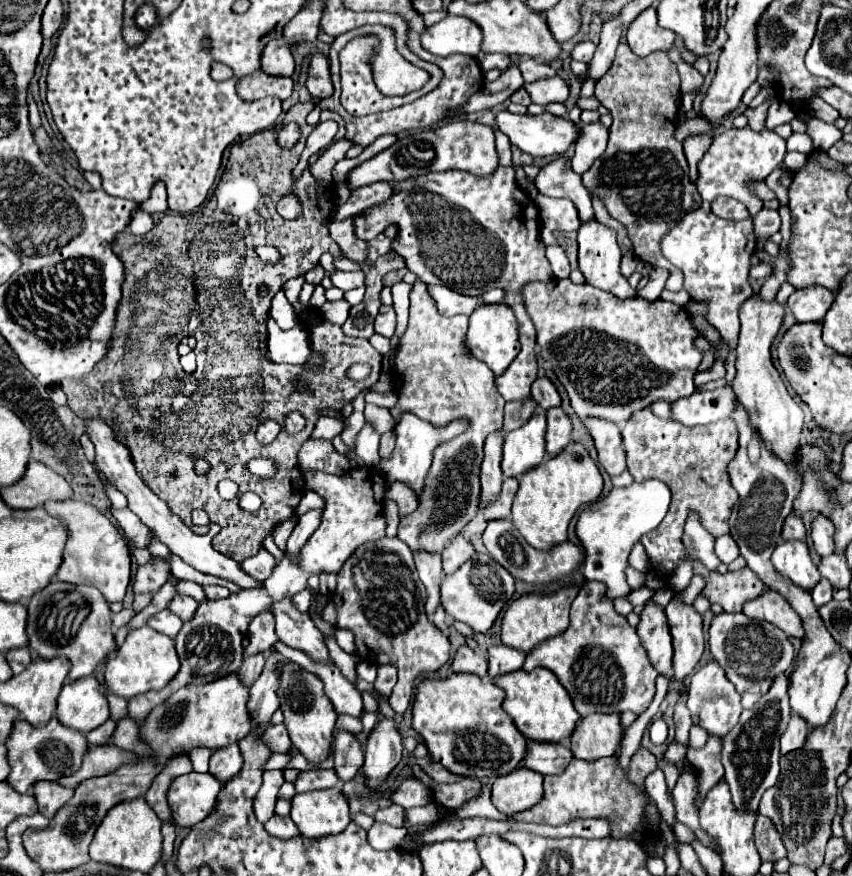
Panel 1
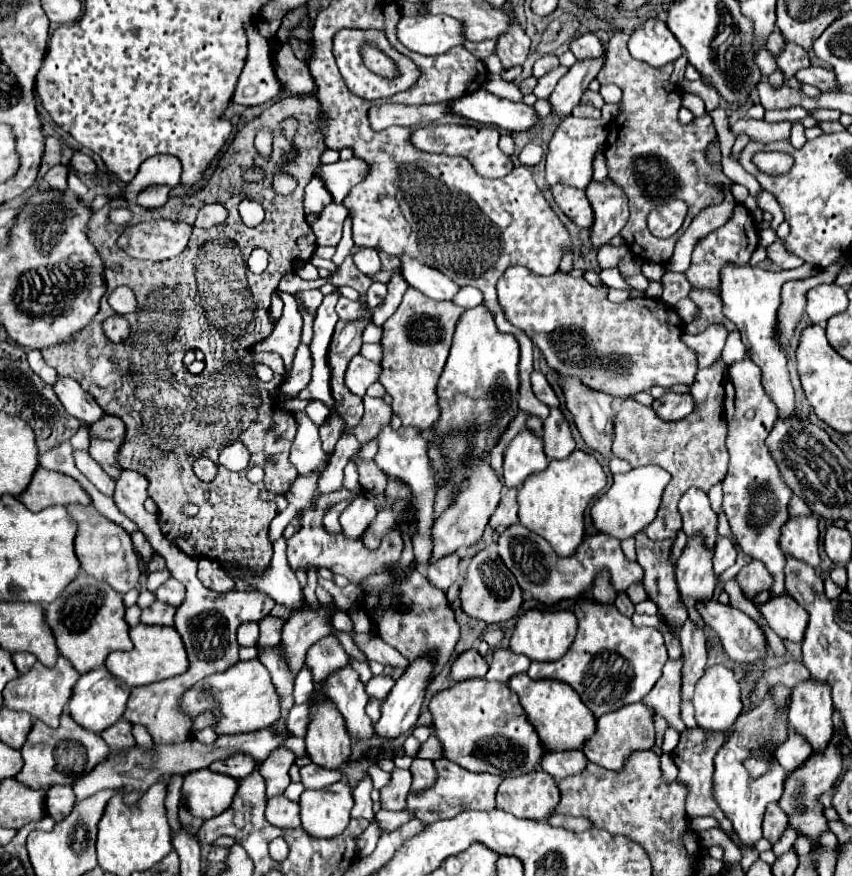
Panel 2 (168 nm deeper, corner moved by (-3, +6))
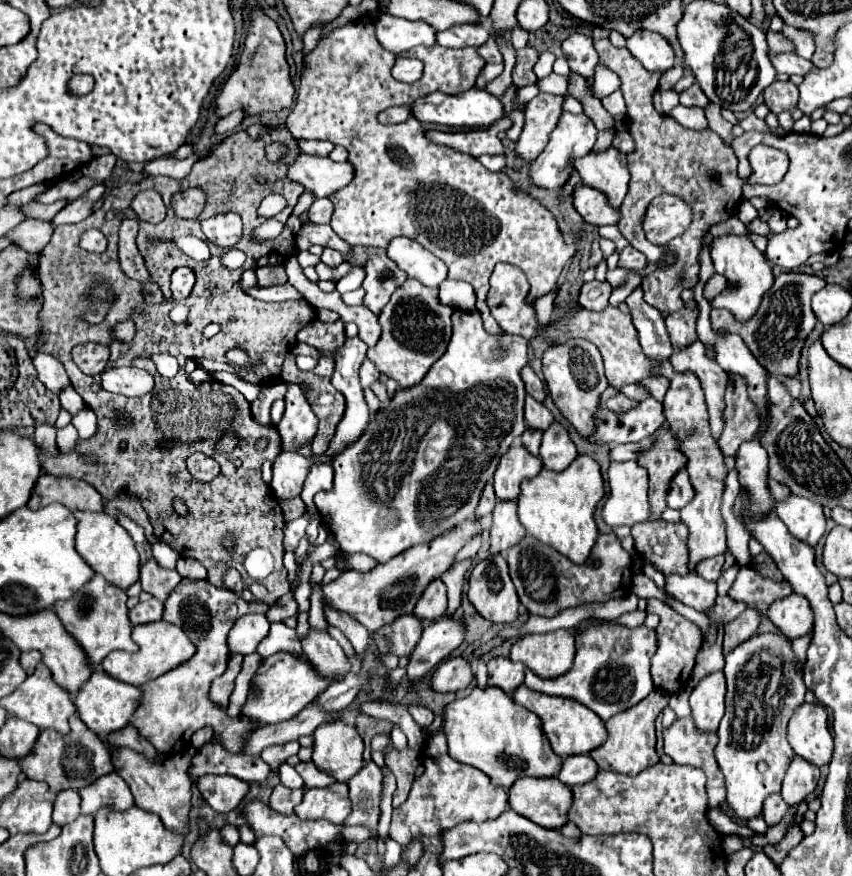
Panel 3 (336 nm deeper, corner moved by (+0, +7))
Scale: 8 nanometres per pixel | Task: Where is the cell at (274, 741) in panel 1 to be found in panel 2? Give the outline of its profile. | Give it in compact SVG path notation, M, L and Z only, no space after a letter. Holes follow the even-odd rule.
M311 703L293 705L293 709L289 711L289 717L287 717L287 729L295 737L305 737L309 721L311 721Z

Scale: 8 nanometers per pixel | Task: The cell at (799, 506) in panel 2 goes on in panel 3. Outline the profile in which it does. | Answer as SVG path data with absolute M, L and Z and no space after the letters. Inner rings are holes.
M768 480L768 484L770 484L770 492L772 492L772 496L774 496L774 498L778 498L778 500L788 500L788 498L792 496L792 492L788 490L788 486L786 486L786 484L772 482L772 480Z

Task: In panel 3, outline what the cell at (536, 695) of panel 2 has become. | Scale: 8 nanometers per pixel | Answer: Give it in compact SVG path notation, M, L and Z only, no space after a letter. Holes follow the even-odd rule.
M520 684L514 690L512 698L514 698L516 704L528 708L530 712L534 712L542 720L542 728L544 728L544 732L546 732L546 736L548 736L548 740L552 744L552 750L562 758L572 756L572 754L588 754L590 750L600 746L604 742L604 738L606 738L604 722L592 710L588 710L580 702L574 702L572 698L532 692L524 684Z

